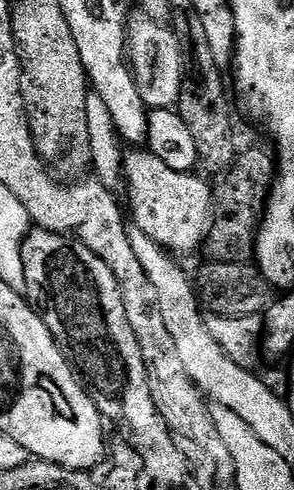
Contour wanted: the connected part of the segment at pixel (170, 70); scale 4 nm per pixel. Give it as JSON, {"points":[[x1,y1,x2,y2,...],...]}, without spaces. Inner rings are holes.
{"points":[[138,17,133,20,132,30,128,35,138,85,142,96,146,98,146,106,150,109,177,108,182,89,188,80,188,55,185,50,182,52,183,40,173,31,174,36,170,29,165,23]]}

